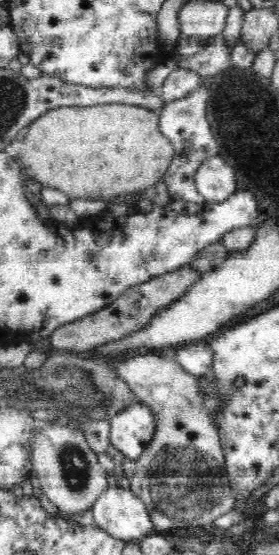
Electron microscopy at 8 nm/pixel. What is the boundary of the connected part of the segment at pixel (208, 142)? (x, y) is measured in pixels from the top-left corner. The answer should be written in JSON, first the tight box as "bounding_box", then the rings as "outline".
{"bounding_box":[160,84,218,208],"outline":[[[202,84],[190,91],[184,98],[169,102],[168,106],[160,114],[162,135],[172,142],[176,152],[173,163],[169,166],[167,175],[164,178],[169,190],[169,196],[172,200],[194,202],[194,204],[198,204],[203,208],[206,207],[206,202],[196,190],[194,184],[195,174],[202,163],[218,155],[216,140],[211,133],[207,120],[208,100],[208,89]]]}

